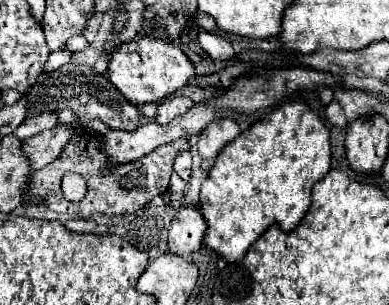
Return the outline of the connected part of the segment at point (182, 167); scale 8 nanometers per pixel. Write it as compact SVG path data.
M186 151L186 153L180 153L176 157L176 163L174 163L174 171L178 175L182 175L182 179L188 183L190 181L190 175L192 175L192 155Z

